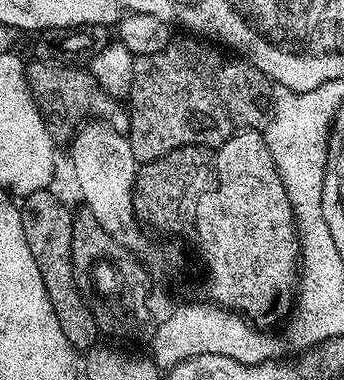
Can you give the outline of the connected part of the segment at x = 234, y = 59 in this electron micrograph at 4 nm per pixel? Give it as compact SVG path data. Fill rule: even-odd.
M199 37L176 38L161 53L137 55L133 65L133 85L129 96L129 114L131 126L126 132L127 140L131 142L133 157L136 164L142 165L149 161L157 161L178 147L197 144L199 147L217 149L229 137L239 130L229 129L229 117L221 103L223 89L221 71L239 71L249 69L251 62L235 53L228 53L222 46Z

